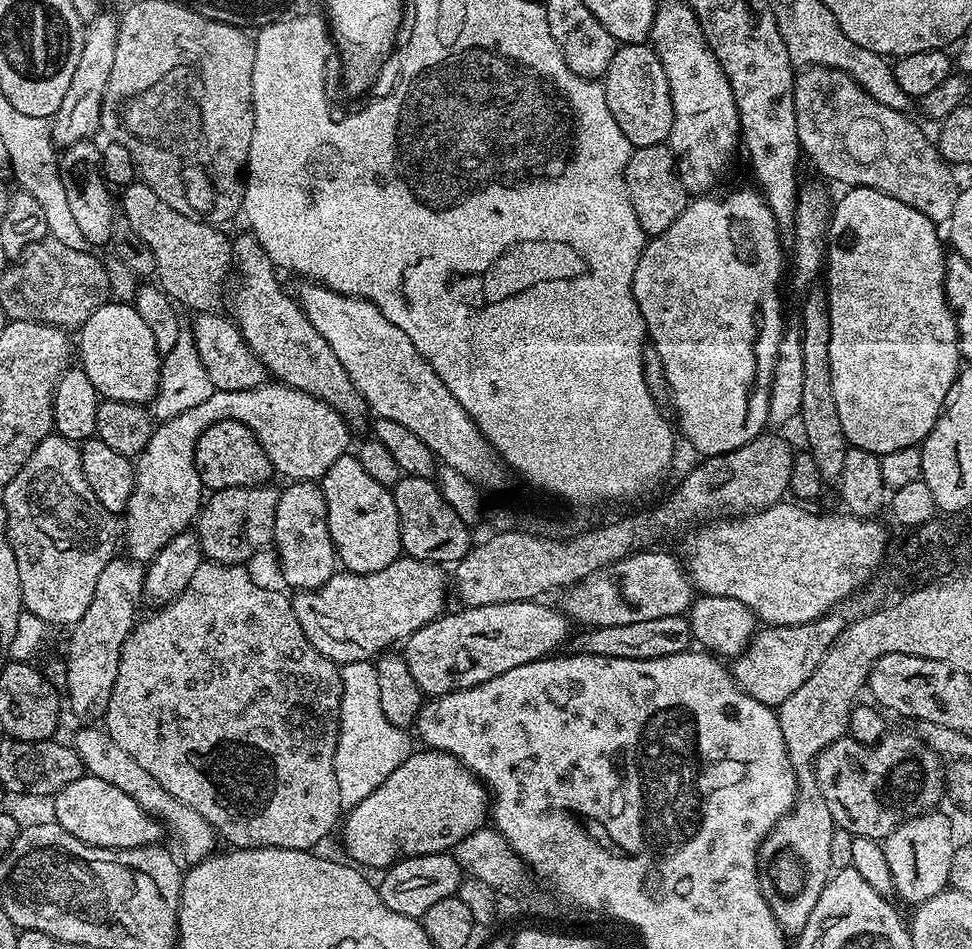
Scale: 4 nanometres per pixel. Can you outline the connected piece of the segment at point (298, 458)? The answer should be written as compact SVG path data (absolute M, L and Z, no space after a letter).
M266 382L258 388L238 390L237 392L212 391L206 402L198 402L198 406L190 406L182 414L174 418L157 423L152 429L150 442L145 446L135 461L136 477L134 490L130 494L127 512L122 516L122 544L128 547L127 555L139 562L150 562L179 532L187 532L193 527L194 521L199 517L202 507L202 485L200 475L196 473L196 443L198 438L210 426L219 420L235 418L249 428L260 440L268 457L272 459L273 469L285 476L285 481L298 480L319 481L321 476L338 462L340 456L349 451L348 428L349 421L345 420L326 402L306 394L300 388L290 388L287 384L279 382Z

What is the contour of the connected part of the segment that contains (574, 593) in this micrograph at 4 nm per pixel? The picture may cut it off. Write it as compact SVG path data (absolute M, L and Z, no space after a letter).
M641 550L606 566L601 572L590 574L573 584L562 603L565 613L580 626L601 628L602 626L630 626L630 622L650 622L650 618L683 616L689 611L694 599L694 585L688 569L679 559L660 550Z

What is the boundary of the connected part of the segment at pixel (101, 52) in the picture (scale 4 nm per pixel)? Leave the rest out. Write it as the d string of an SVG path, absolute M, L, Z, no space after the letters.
M108 15L93 16L85 27L82 58L78 58L78 67L74 69L66 98L62 98L62 106L50 120L51 136L57 145L71 146L97 135L106 82L110 78L110 70L114 70L114 50L120 29L117 17Z

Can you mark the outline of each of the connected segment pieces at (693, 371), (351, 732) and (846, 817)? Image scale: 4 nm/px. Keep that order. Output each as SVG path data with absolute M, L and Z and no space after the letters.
M755 187L736 188L719 200L716 194L700 194L689 199L684 213L674 221L662 234L651 237L642 250L642 258L638 258L638 270L634 270L634 298L638 302L638 310L644 319L644 330L649 341L656 343L656 356L664 367L664 376L672 387L672 404L676 407L678 432L701 452L701 457L717 456L738 450L746 446L753 438L761 435L769 427L764 420L767 407L768 377L772 368L772 357L775 355L777 336L780 324L786 319L786 312L780 305L780 279L786 276L786 248L782 245L782 237L774 222L774 214L770 214L770 206L766 206L764 197Z
M373 661L350 662L340 668L342 695L340 696L340 737L336 743L334 754L334 778L338 778L340 803L351 806L362 802L406 758L412 755L414 745L401 725L388 717L384 709L382 694L378 690L378 674Z
M889 731L877 744L863 744L846 734L818 754L814 765L818 790L822 790L826 806L830 806L835 827L846 830L852 837L861 836L883 842L895 828L902 826L902 822L906 822L911 816L921 816L924 812L933 811L939 805L936 803L945 799L946 772L942 764L940 768L941 757L917 735L908 732Z

